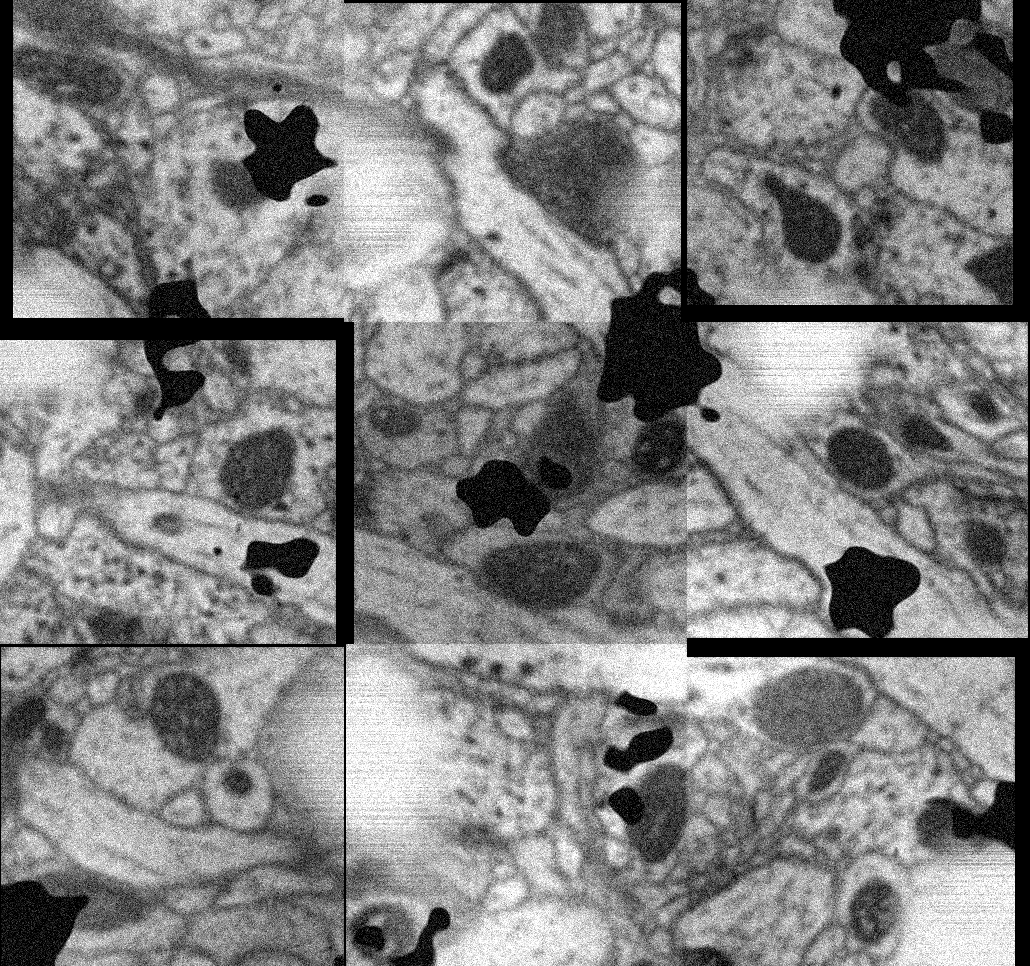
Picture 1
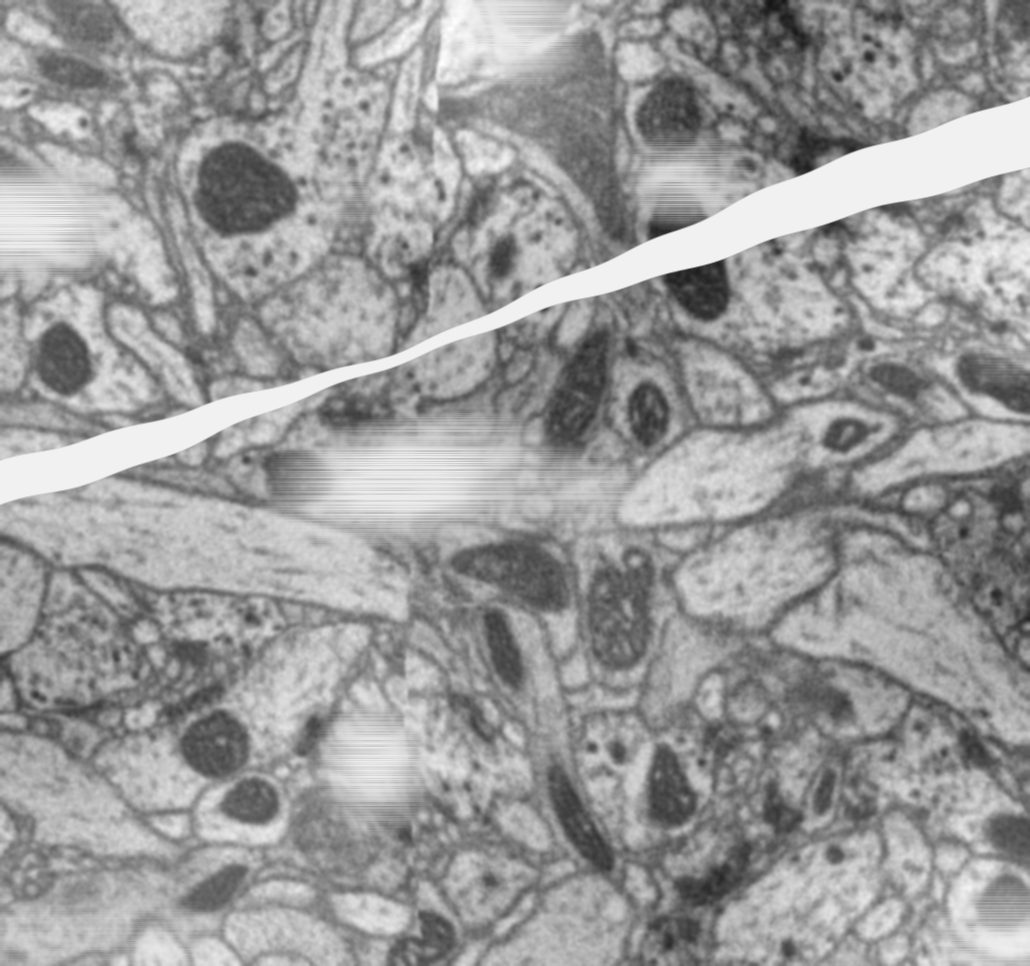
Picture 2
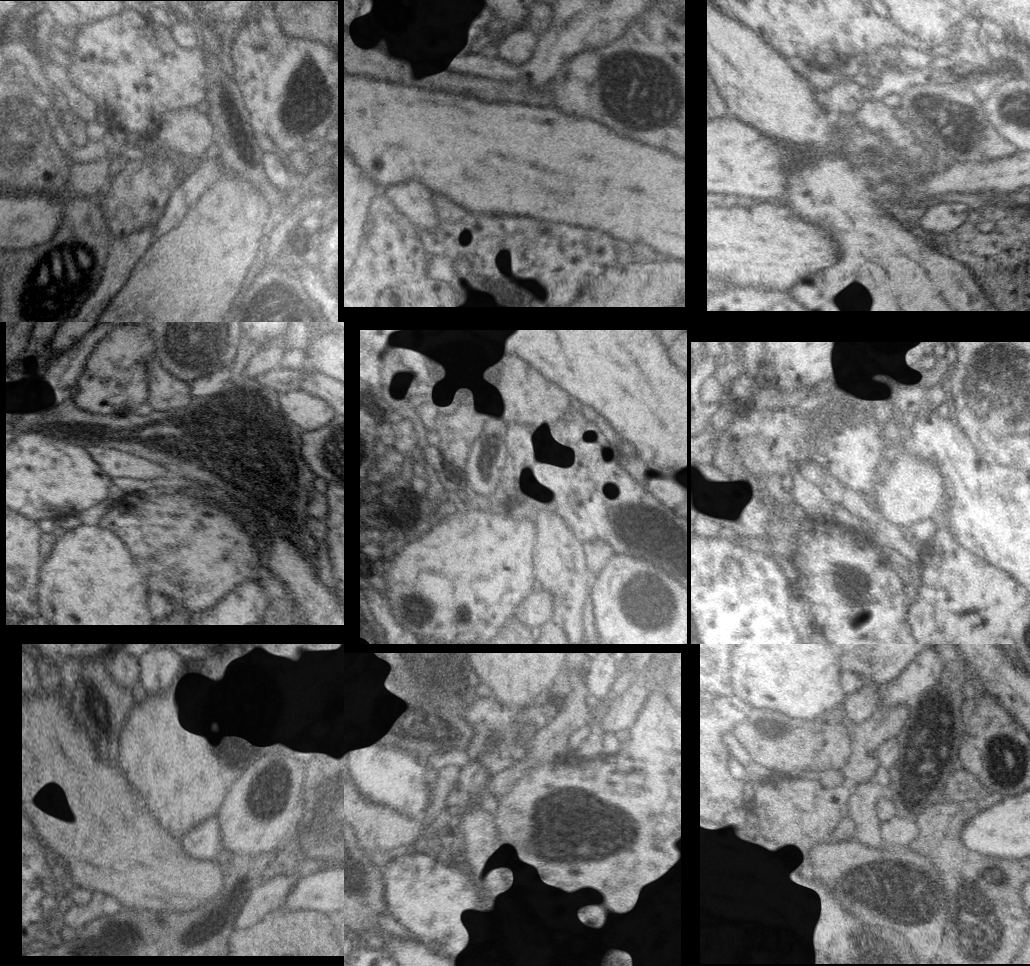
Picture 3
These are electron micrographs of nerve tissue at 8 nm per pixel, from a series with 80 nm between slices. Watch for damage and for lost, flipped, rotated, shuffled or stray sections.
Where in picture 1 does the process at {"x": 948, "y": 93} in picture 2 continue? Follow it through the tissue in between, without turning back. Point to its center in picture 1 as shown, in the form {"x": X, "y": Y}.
{"x": 865, "y": 158}

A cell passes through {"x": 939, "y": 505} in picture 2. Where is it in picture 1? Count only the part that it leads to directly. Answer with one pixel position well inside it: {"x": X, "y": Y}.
{"x": 914, "y": 525}

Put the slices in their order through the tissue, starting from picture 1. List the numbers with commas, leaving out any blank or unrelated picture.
1, 3, 2

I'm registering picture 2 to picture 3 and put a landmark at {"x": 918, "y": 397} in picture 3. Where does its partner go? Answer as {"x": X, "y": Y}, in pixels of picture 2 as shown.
{"x": 943, "y": 45}

